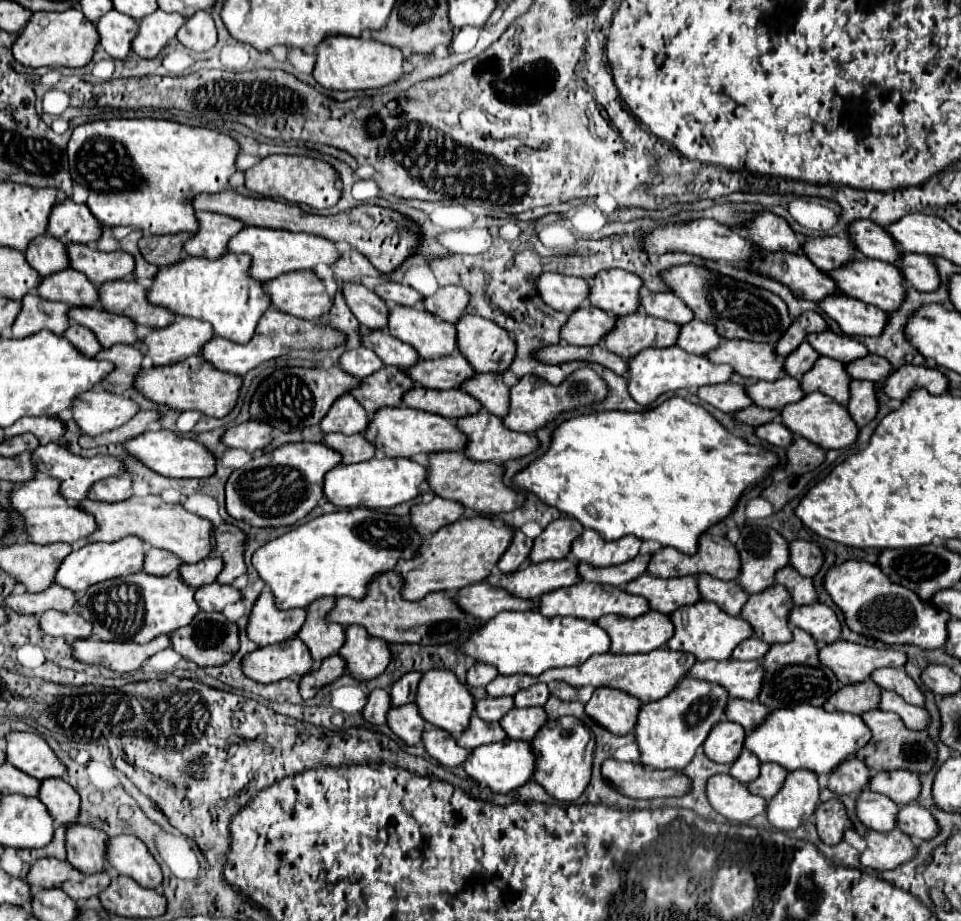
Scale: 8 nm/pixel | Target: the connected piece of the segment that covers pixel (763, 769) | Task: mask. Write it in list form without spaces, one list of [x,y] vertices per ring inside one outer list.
[[[764,762],[764,764],[760,764],[760,776],[748,784],[748,790],[752,794],[762,796],[762,798],[768,800],[768,798],[772,798],[780,790],[786,774],[788,774],[786,768],[782,768],[778,764]]]

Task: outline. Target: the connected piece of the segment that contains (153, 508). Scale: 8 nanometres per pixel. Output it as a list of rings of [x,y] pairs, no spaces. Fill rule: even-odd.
[[[132,496],[122,502],[96,502],[86,498],[78,502],[78,508],[96,520],[96,530],[86,538],[86,542],[116,542],[126,536],[136,536],[148,546],[176,554],[182,562],[200,562],[212,550],[212,522],[184,510],[182,504],[168,504],[158,496]]]

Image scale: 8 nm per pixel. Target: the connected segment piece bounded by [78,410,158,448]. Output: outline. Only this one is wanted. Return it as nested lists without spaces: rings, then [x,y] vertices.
[[[140,410],[136,412],[126,424],[122,424],[120,428],[114,428],[106,434],[100,434],[96,438],[90,438],[90,436],[80,436],[80,446],[82,448],[96,448],[96,446],[102,446],[102,444],[120,444],[120,442],[126,442],[142,432],[146,432],[154,422],[158,420],[158,412],[156,410]]]

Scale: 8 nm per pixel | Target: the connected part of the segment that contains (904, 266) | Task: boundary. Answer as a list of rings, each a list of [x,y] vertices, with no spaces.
[[[904,252],[902,260],[898,262],[898,268],[902,270],[908,284],[920,292],[934,292],[940,286],[940,274],[930,256]]]

